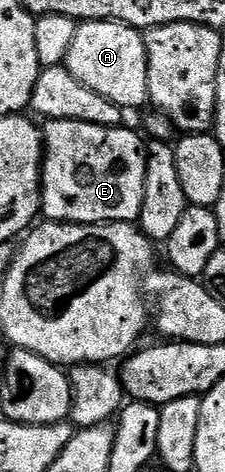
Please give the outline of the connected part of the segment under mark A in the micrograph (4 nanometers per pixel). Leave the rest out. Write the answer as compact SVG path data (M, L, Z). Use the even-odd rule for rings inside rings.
M82 23L79 26L76 38L72 41L72 49L68 49L68 57L65 67L88 89L96 89L100 97L108 97L108 101L115 103L117 107L129 109L129 107L147 106L148 103L148 57L146 56L146 41L143 32L129 27L123 23Z

